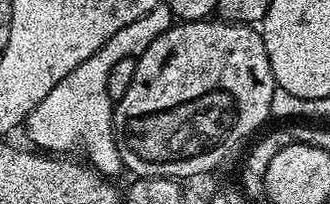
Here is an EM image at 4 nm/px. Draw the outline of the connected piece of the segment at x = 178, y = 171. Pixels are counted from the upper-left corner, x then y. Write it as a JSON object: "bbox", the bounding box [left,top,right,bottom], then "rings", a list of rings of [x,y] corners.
{"bbox":[112,20,277,180],"rings":[[[223,20],[174,24],[166,32],[162,32],[162,36],[158,36],[158,40],[154,40],[154,44],[150,44],[150,48],[146,48],[146,52],[142,52],[136,59],[134,80],[130,80],[130,88],[126,88],[126,96],[115,99],[112,112],[112,130],[116,134],[116,147],[124,161],[125,171],[131,172],[133,170],[131,173],[141,178],[162,176],[163,178],[185,180],[184,178],[192,178],[195,174],[204,174],[207,170],[214,169],[243,138],[249,137],[248,139],[251,139],[257,133],[255,130],[264,121],[269,121],[272,112],[270,100],[277,88],[274,72],[270,68],[270,56],[266,56],[263,33],[255,25]]]}

